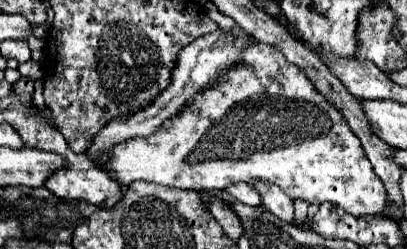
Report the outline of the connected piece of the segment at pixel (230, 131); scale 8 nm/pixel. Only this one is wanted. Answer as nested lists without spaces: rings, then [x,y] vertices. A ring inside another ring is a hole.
[[[260,42],[244,52],[244,66],[224,72],[216,86],[198,94],[190,106],[166,122],[162,130],[148,138],[140,136],[114,146],[106,162],[112,176],[124,186],[134,180],[148,180],[174,188],[224,190],[228,184],[258,178],[278,184],[290,198],[302,198],[310,204],[332,202],[352,216],[382,212],[386,202],[386,188],[374,174],[360,140],[354,136],[346,120],[316,92],[300,68],[290,64],[280,50]]]

